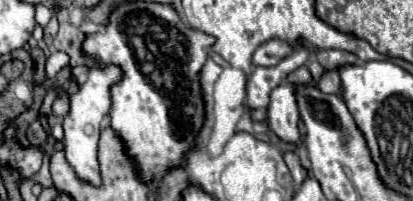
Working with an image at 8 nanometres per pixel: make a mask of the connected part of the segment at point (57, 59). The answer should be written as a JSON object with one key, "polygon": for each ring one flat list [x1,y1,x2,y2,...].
{"polygon":[[54,51,54,53,48,57,48,61,46,61,46,73,48,73,48,77,56,77,58,71,60,71,62,67,66,67,66,65,68,65,68,55]]}

